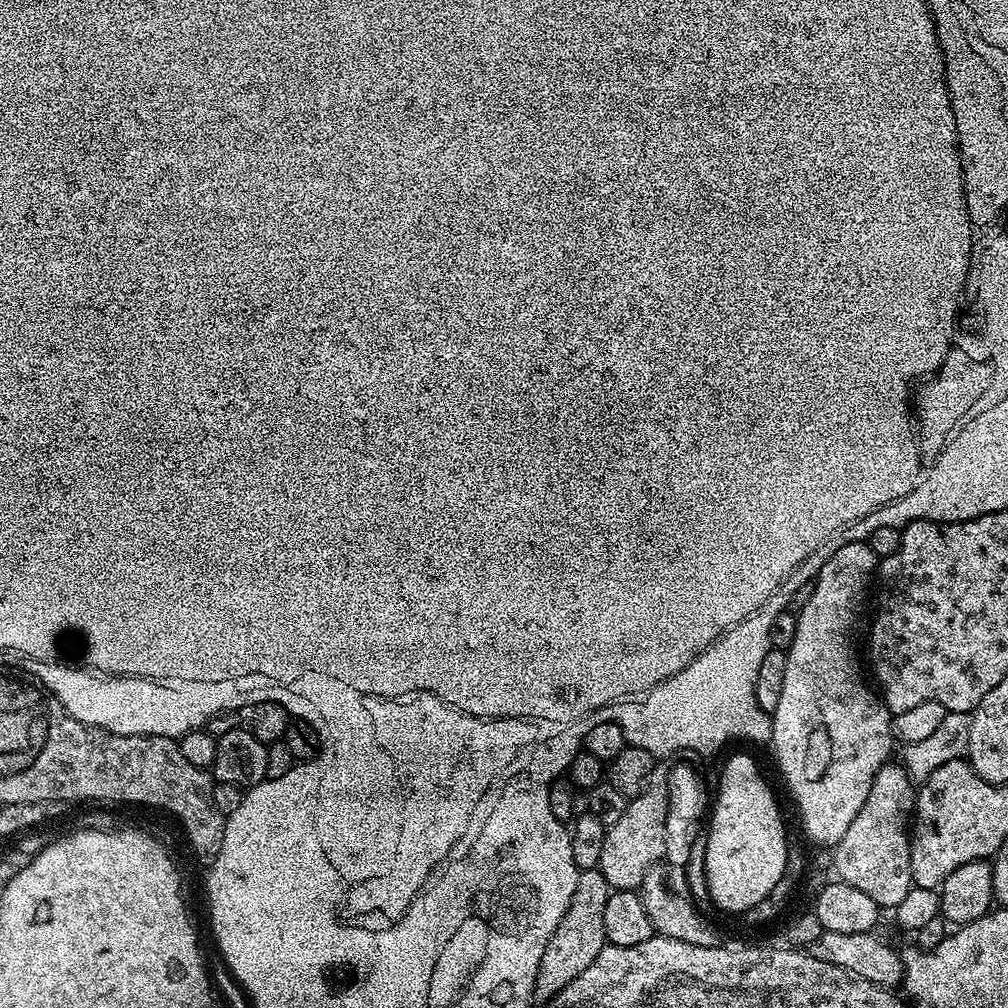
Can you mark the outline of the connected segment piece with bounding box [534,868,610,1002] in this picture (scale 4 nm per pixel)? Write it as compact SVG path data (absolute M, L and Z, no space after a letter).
M585 868L578 874L578 886L574 886L574 894L570 898L570 906L566 914L562 914L562 922L558 922L558 930L546 942L546 951L542 954L542 962L536 975L535 999L547 1002L566 987L598 954L604 949L604 927L602 918L606 915L609 886L599 868Z

